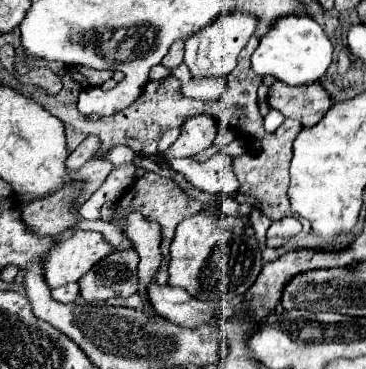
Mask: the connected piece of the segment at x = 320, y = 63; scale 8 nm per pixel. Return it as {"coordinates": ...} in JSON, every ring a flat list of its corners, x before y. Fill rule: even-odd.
{"coordinates":[[283,16,261,36,259,46,251,54,251,70,259,76,271,74,281,82,301,86,317,82,329,68,331,56,333,44,315,20,311,20,309,16]]}

